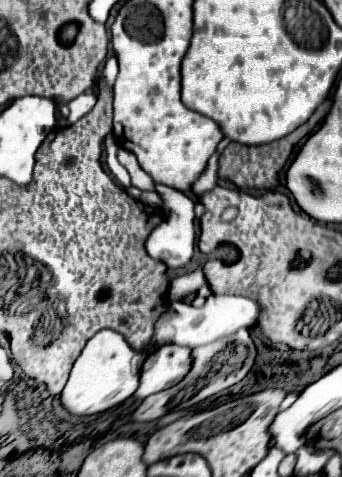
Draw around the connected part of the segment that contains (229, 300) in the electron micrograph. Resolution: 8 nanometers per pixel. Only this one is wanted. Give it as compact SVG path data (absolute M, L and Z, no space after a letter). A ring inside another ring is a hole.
M210 295L204 307L192 307L186 303L174 303L170 305L170 311L158 321L156 325L156 335L154 335L154 345L182 345L182 347L200 347L214 343L222 337L234 335L238 329L252 329L258 325L260 319L260 303L242 297L242 295Z

